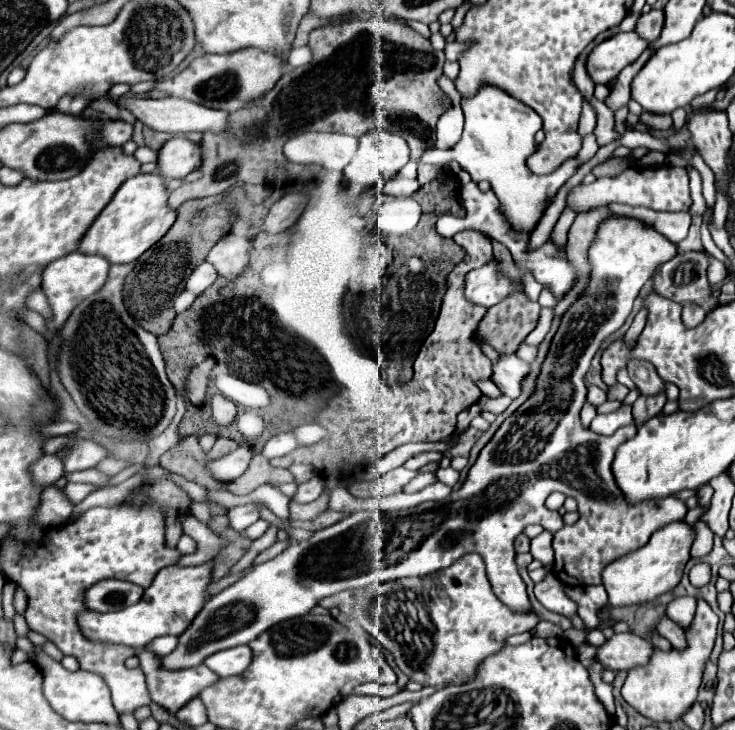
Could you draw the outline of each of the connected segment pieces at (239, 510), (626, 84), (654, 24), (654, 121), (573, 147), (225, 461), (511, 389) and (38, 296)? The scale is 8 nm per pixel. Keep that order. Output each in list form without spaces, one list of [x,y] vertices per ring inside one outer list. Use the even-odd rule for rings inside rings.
[[[244,504],[244,506],[236,506],[228,510],[228,518],[230,518],[230,528],[234,528],[236,532],[242,532],[250,524],[260,520],[260,512],[254,504]]]
[[[646,50],[636,62],[632,62],[628,68],[624,68],[622,72],[620,72],[620,76],[616,78],[616,86],[614,86],[614,90],[610,92],[610,96],[606,98],[606,104],[612,108],[612,110],[618,110],[618,108],[622,108],[622,106],[626,106],[628,102],[630,102],[630,84],[632,84],[632,80],[634,80],[634,76],[640,72],[640,68],[648,62],[648,58],[654,54],[654,50]]]
[[[650,10],[648,14],[640,16],[636,24],[636,32],[648,42],[658,40],[662,28],[664,28],[664,10]]]
[[[642,112],[642,120],[646,120],[646,124],[652,126],[652,128],[656,128],[656,130],[668,130],[668,128],[672,128],[672,118],[668,114]]]
[[[544,140],[528,158],[528,168],[534,174],[550,174],[564,160],[578,156],[582,140]]]
[[[242,444],[234,452],[222,456],[220,460],[210,462],[210,472],[220,482],[232,482],[232,480],[236,480],[238,476],[244,474],[252,456],[254,456],[252,448],[248,444]]]
[[[500,356],[500,362],[492,366],[492,382],[512,400],[522,392],[522,382],[530,374],[530,364],[518,356]]]
[[[42,290],[32,292],[32,298],[28,298],[28,308],[34,310],[34,312],[38,312],[38,314],[42,314],[44,320],[50,320],[52,318],[52,310],[50,310],[50,306],[48,306],[46,296],[44,296]]]

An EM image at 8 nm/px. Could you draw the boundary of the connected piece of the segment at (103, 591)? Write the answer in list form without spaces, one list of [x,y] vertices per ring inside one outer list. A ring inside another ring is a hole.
[[[102,580],[86,592],[86,606],[94,612],[112,612],[136,604],[142,598],[140,586],[124,580]]]

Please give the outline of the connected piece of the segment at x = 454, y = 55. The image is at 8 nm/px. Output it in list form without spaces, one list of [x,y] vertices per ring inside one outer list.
[[[454,40],[454,42],[448,42],[448,44],[446,44],[446,48],[444,48],[446,58],[448,58],[448,60],[452,60],[452,62],[456,62],[456,60],[458,60],[466,50],[468,50],[468,46],[470,46],[468,42],[466,42],[466,44],[456,42],[456,40]]]

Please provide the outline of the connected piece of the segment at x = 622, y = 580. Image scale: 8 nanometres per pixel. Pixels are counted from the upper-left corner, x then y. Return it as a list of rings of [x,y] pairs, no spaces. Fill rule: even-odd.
[[[672,522],[662,530],[654,532],[650,542],[638,548],[636,552],[628,552],[628,556],[620,556],[610,562],[602,572],[602,582],[608,592],[610,606],[632,606],[650,602],[666,592],[670,592],[682,578],[684,566],[690,558],[692,546],[692,526],[684,522]]]

